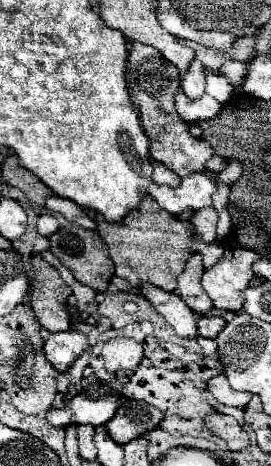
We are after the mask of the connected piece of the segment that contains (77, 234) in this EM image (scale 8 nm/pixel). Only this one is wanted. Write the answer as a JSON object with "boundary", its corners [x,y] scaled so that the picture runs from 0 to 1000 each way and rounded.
{"boundary":[[[247,483],[247,487],[225,487],[210,491],[188,509],[181,509],[181,521],[188,521],[188,543],[240,569],[269,582],[277,599],[299,607],[299,612],[321,612],[351,624],[387,624],[402,616],[402,603],[410,594],[424,590],[424,577],[417,577],[417,560],[402,552],[402,539],[387,530],[387,517],[373,513],[373,504],[358,496],[321,496],[306,487],[284,487],[284,483]]]}

